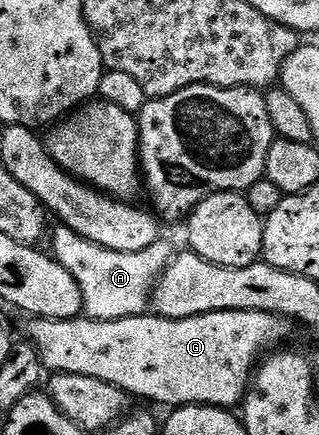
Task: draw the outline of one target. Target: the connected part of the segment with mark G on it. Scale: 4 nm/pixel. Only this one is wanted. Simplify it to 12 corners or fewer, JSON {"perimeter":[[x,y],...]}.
{"perimeter":[[260,311],[30,319],[51,374],[241,402],[292,329]]}

